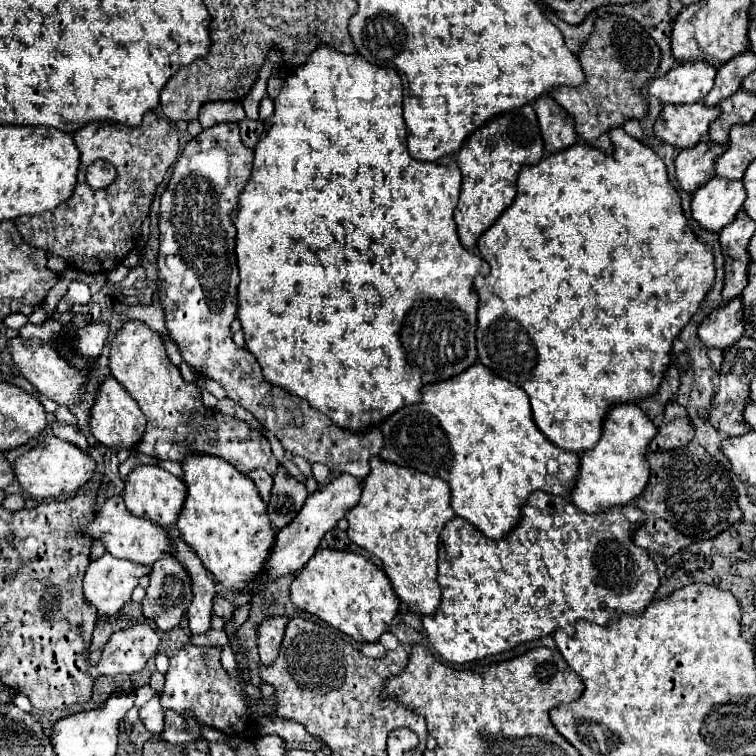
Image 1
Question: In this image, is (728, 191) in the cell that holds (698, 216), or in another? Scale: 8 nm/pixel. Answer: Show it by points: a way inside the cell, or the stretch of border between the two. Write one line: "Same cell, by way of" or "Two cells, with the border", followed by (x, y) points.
Same cell, by way of (718, 217)

